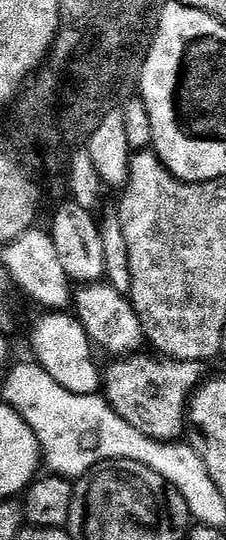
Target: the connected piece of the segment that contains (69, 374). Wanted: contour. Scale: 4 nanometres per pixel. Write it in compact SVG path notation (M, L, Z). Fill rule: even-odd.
M45 311L33 323L31 329L31 349L36 364L58 384L74 394L98 394L103 385L103 373L99 369L93 351L93 343L74 314L68 312Z

